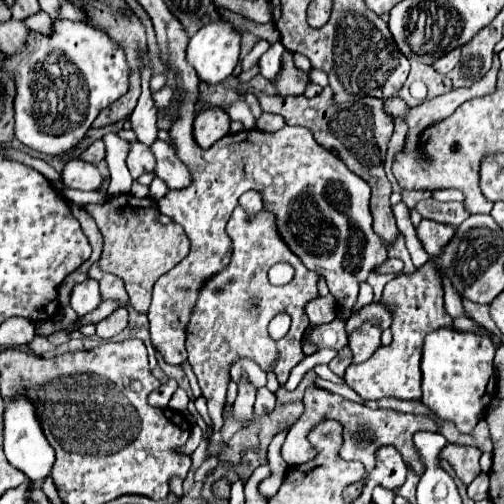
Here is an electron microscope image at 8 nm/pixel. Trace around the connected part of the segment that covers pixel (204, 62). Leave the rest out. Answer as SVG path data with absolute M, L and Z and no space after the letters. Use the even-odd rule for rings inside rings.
M219 15L219 19L207 23L191 37L189 49L187 49L187 61L195 67L201 81L215 85L233 73L235 65L239 63L239 51L241 51L241 31L235 29L231 21Z

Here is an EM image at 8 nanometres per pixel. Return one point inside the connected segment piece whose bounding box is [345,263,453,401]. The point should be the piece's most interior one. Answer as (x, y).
(417, 299)

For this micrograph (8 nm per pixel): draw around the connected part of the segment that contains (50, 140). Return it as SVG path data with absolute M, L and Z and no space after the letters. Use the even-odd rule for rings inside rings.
M55 21L51 37L31 31L27 47L15 57L7 57L5 65L17 81L15 137L45 155L73 149L95 117L129 91L131 71L123 47L87 23Z

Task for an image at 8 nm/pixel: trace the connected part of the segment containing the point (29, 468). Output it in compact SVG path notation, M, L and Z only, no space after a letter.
M17 397L7 403L5 409L5 455L7 461L23 471L33 483L41 483L45 477L51 475L51 467L55 463L55 453L49 445L49 441L43 435L41 423L37 419L37 413L25 397Z

